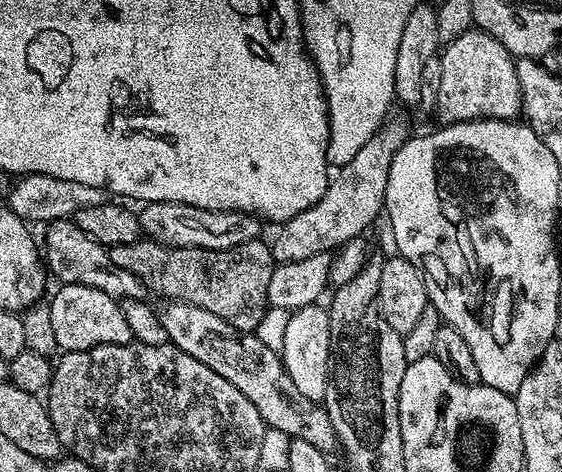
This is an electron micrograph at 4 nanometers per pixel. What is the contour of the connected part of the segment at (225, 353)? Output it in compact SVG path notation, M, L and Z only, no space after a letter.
M166 300L162 305L165 306L160 306L157 314L159 323L163 323L163 331L169 336L168 344L179 347L179 351L187 351L187 355L199 359L199 363L207 363L207 367L223 375L227 383L235 383L235 387L255 403L255 411L259 411L270 430L278 429L289 439L307 439L307 443L319 447L319 451L327 455L338 448L335 427L324 404L299 395L299 387L291 383L291 375L287 375L280 352L267 347L267 343L257 338L256 332L242 332L230 321L187 301Z

